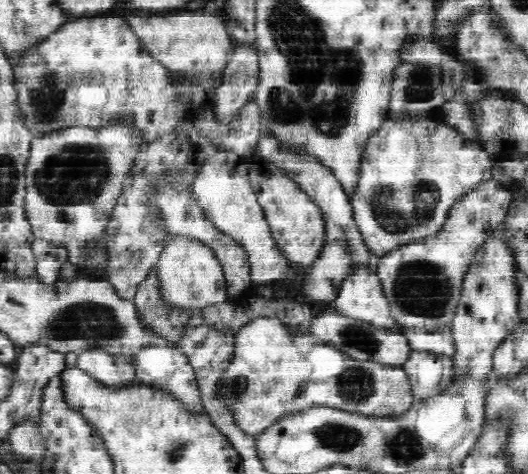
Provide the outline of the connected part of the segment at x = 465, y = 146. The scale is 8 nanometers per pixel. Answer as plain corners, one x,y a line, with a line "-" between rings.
437,116
417,121
393,121
388,117
371,138
365,146
356,188
350,195
356,223
377,258
408,242
438,235
448,221
452,205
480,183
492,179
488,152

